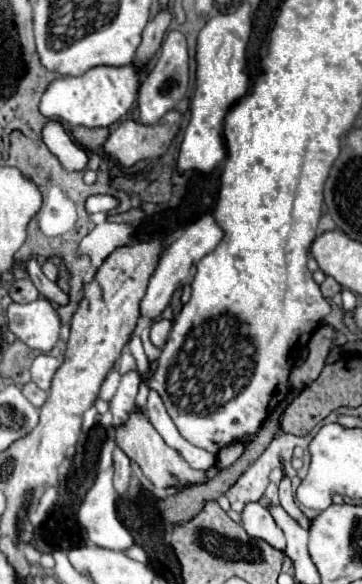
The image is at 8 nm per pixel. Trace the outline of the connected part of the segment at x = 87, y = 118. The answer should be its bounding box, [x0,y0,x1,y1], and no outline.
[41,64,145,128]

